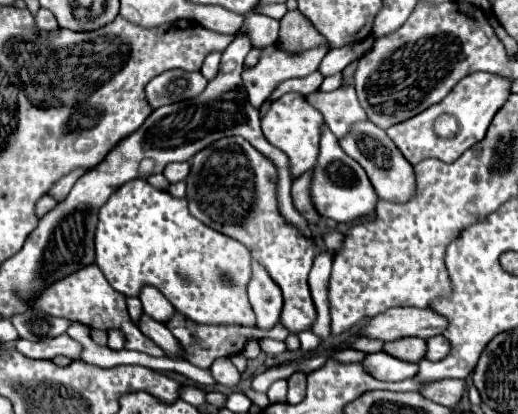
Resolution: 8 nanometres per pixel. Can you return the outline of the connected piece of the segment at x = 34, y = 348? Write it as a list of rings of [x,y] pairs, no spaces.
[[[58,335],[46,343],[30,343],[26,339],[18,339],[16,341],[16,349],[32,359],[54,359],[58,355],[66,355],[70,359],[78,359],[82,353],[82,345],[78,341],[74,341],[72,337]]]

